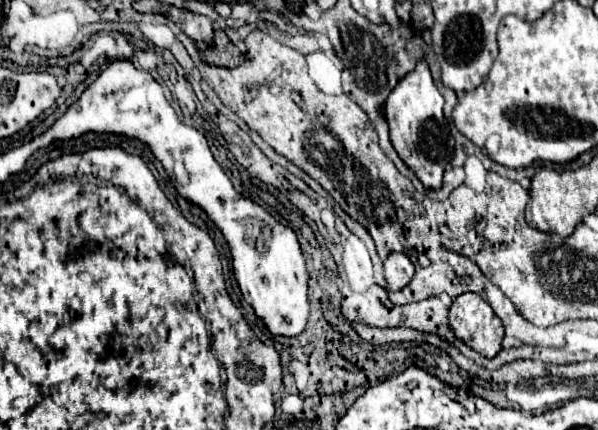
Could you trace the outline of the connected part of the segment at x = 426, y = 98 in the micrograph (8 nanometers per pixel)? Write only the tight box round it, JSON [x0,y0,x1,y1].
[384,60,452,190]

